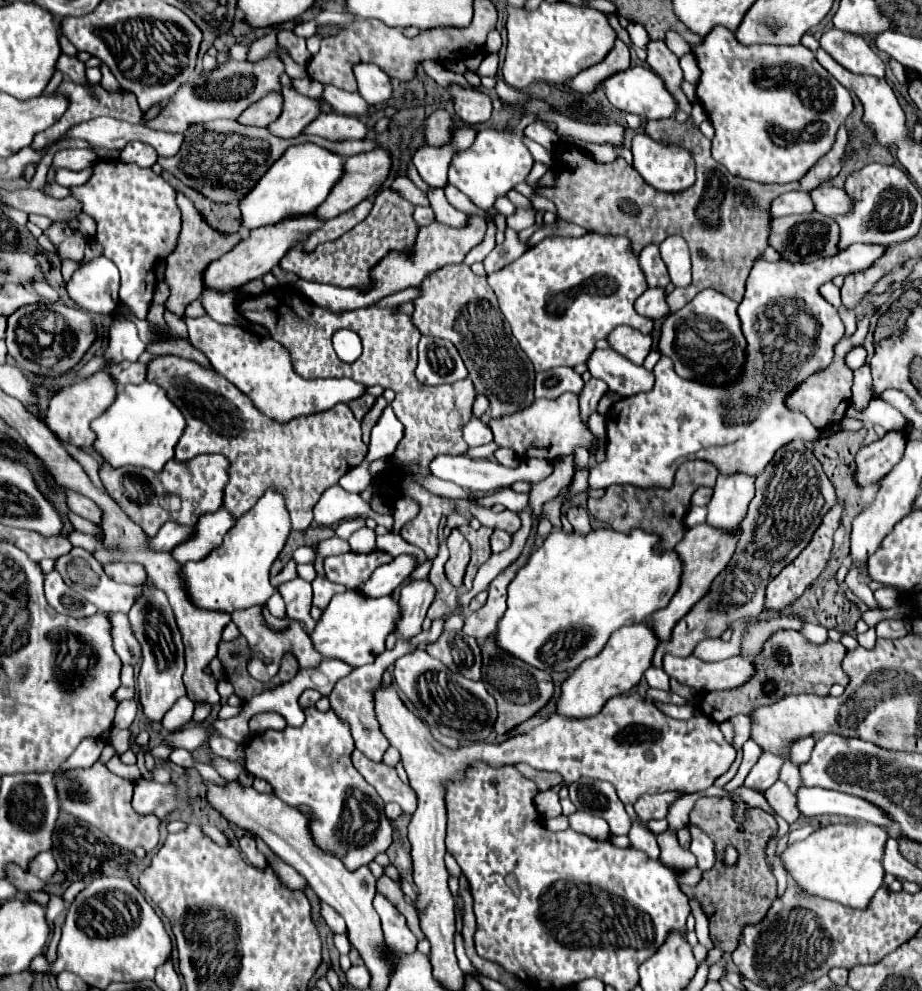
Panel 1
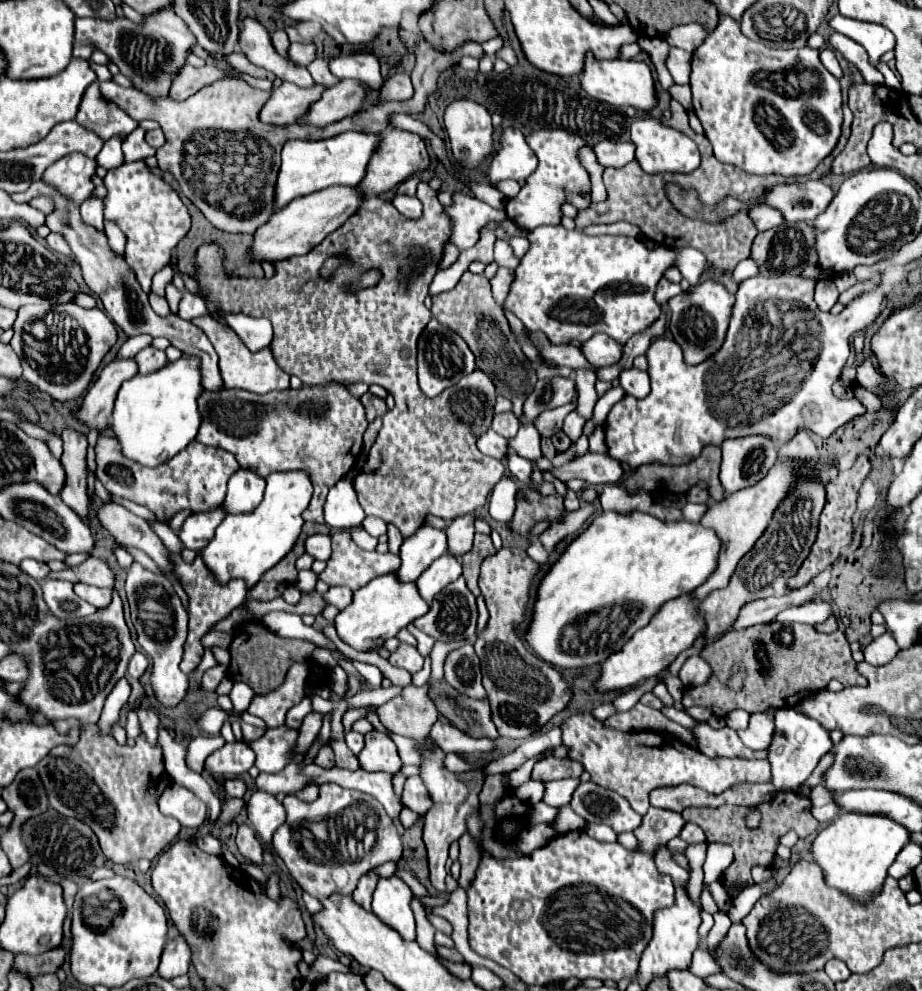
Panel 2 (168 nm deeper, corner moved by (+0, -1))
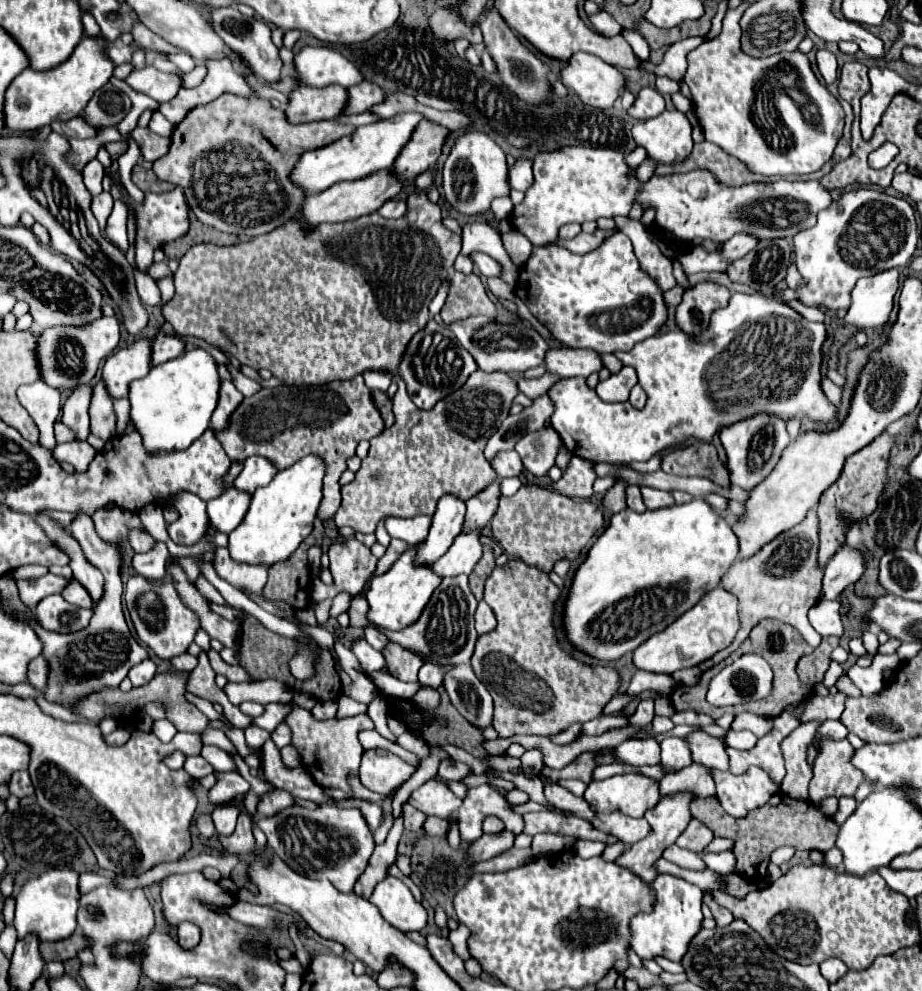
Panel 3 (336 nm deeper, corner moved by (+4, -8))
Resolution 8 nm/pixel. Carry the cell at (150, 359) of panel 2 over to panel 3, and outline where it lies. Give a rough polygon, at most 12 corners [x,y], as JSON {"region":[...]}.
{"region":[[177,337],[153,339],[151,367],[183,353],[185,343]]}

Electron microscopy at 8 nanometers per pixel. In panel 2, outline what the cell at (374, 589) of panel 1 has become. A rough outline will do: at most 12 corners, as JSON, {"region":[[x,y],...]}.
{"region":[[421,526],[401,546],[401,580],[415,582],[447,552],[447,534]]}

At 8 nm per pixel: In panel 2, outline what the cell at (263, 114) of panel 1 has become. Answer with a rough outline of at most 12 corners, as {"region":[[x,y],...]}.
{"region":[[283,82],[261,110],[261,120],[287,126],[303,118],[325,86]]}

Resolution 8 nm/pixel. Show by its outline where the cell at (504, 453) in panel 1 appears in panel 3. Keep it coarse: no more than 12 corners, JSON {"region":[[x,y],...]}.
{"region":[[571,459],[571,467],[557,481],[537,483],[567,497],[589,499],[595,473],[591,461]]}

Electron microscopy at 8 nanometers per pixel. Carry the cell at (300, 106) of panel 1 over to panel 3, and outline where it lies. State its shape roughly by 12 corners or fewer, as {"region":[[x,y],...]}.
{"region":[[361,81],[347,87],[349,105],[341,115],[363,113],[383,103],[383,89]]}

